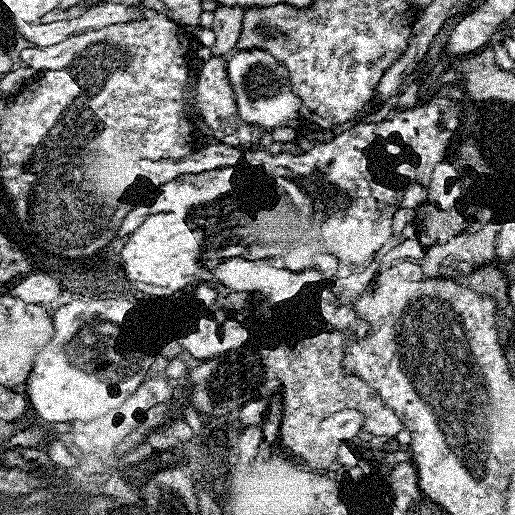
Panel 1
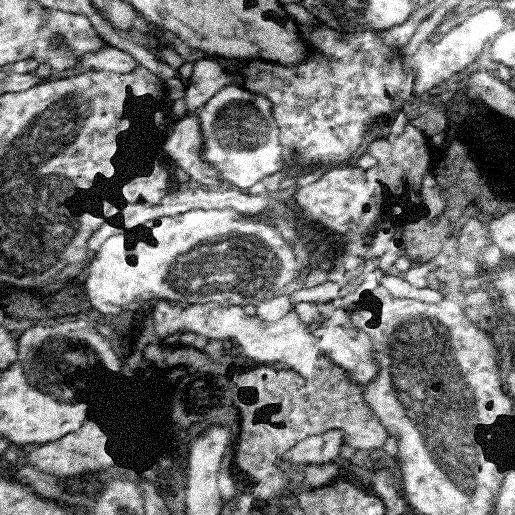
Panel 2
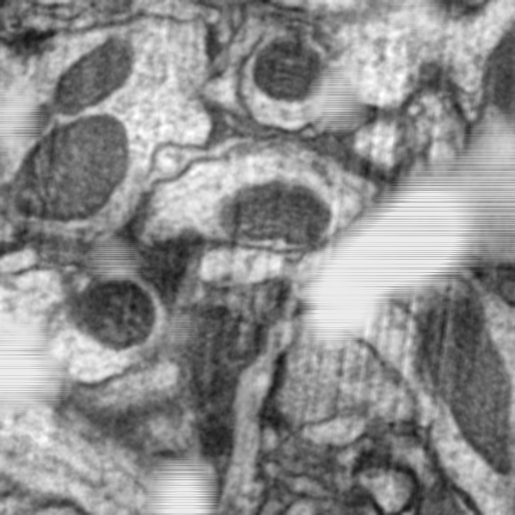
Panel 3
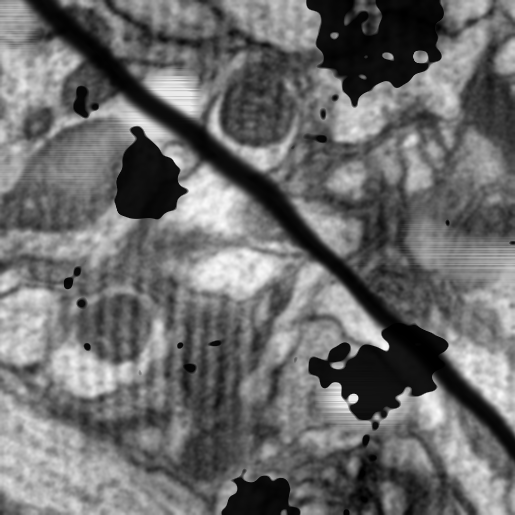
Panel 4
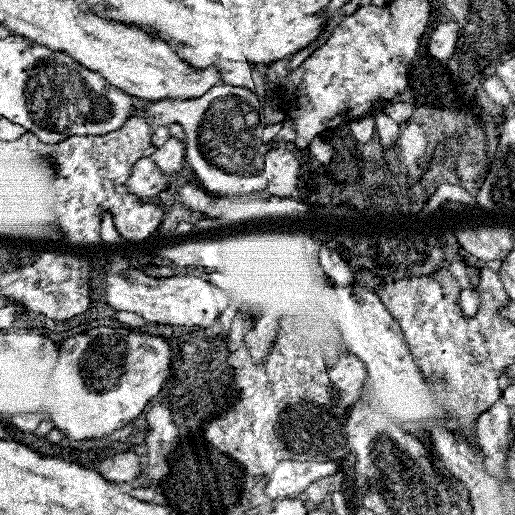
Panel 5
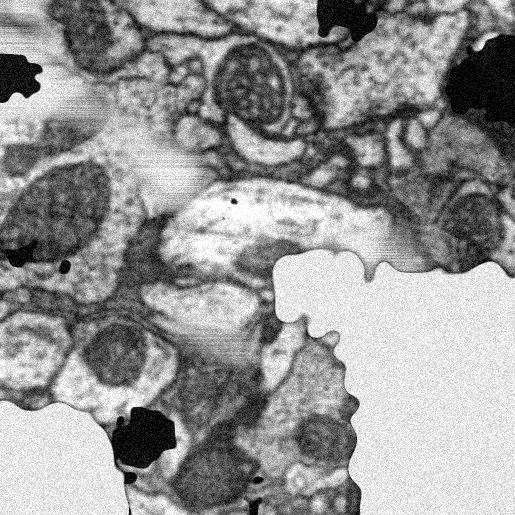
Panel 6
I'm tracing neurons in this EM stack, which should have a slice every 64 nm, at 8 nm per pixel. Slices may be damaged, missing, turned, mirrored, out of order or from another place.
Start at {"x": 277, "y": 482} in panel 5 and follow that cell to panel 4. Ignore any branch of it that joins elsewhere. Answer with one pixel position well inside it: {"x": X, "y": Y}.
{"x": 320, "y": 442}

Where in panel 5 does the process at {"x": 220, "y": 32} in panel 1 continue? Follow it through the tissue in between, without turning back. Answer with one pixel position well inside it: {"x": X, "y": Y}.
{"x": 170, "y": 157}

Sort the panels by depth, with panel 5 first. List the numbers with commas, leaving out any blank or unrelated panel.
5, 6, 4, 3, 2, 1

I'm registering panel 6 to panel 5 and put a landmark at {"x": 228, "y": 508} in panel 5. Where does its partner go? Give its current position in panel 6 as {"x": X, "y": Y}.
{"x": 232, "y": 504}

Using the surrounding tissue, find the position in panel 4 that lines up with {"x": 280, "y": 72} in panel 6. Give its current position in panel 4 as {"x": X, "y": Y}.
{"x": 291, "y": 88}

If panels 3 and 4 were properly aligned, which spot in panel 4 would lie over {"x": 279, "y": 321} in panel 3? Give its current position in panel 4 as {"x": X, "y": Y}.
{"x": 278, "y": 330}

